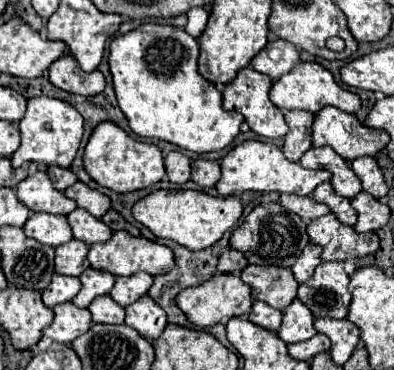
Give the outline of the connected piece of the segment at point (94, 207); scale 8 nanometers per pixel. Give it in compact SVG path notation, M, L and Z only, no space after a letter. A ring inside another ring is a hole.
M80 181L74 183L72 187L68 187L64 193L66 193L66 197L74 199L78 203L78 207L86 209L96 219L100 219L110 209L110 199L104 193L100 193L96 189L90 189L88 185L84 185Z

